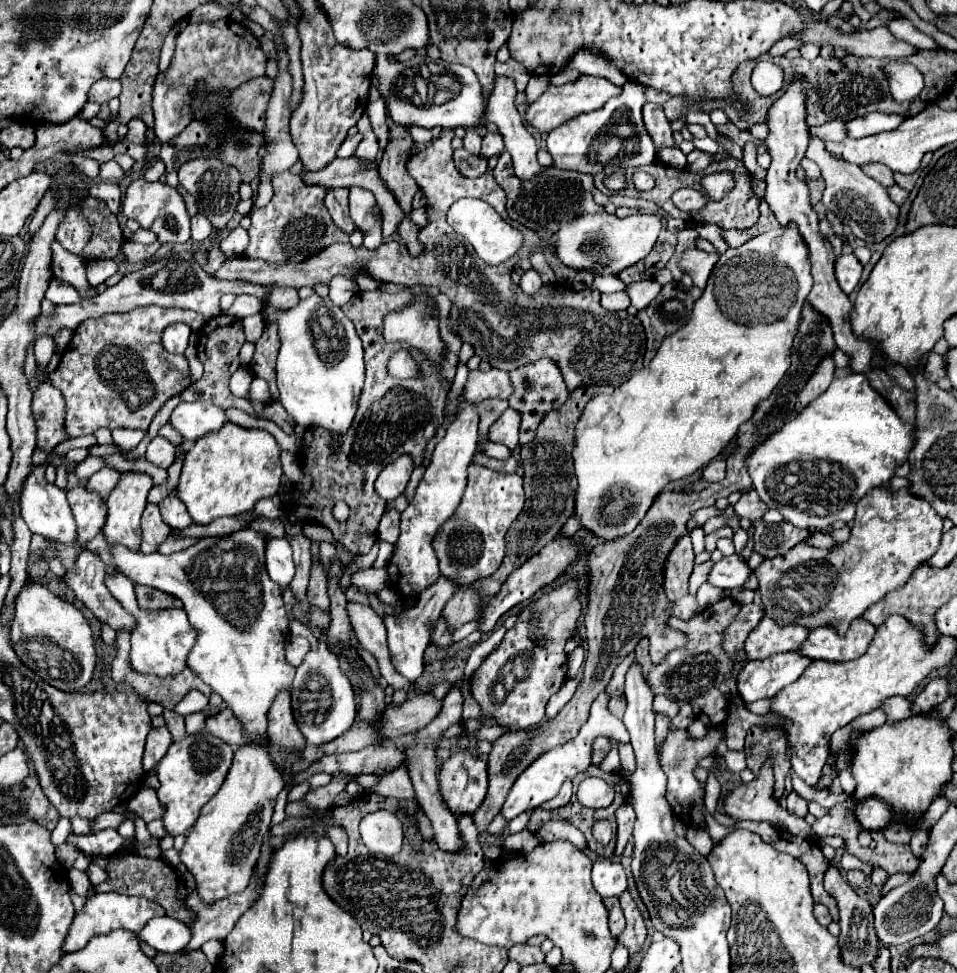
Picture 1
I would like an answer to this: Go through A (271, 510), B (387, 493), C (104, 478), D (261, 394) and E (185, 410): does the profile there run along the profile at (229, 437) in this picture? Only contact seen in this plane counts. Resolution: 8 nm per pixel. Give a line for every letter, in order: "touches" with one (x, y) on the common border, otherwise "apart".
A: touches (262, 498)
B: apart
C: apart
D: apart
E: touches (209, 431)

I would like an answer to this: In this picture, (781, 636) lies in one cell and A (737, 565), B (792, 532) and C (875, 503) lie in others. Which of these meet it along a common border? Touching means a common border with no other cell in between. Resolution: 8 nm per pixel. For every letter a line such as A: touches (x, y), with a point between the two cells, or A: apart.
A: apart
B: apart
C: touches (787, 624)

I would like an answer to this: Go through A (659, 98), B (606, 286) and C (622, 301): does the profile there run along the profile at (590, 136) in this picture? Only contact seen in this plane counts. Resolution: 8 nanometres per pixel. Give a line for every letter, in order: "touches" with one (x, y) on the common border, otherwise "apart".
A: touches (644, 94)
B: apart
C: apart

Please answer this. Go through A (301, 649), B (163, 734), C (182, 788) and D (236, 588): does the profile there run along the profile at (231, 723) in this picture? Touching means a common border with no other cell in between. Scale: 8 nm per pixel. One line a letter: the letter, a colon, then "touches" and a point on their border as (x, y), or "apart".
A: apart
B: apart
C: touches (219, 738)
D: touches (240, 725)

